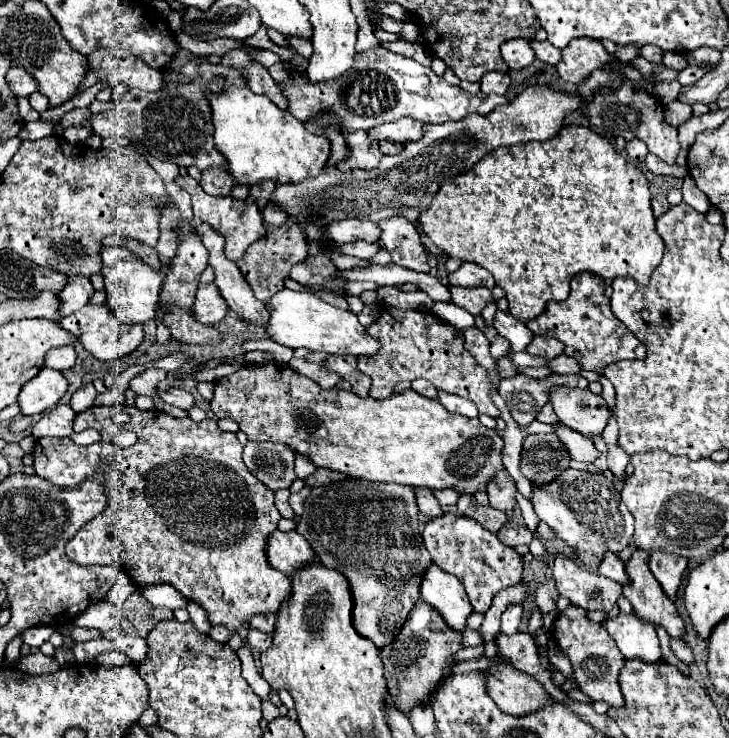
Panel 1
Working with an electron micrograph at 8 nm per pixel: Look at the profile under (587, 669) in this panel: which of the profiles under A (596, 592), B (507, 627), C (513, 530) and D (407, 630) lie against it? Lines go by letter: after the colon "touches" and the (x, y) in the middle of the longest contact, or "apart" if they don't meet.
A: touches (579, 607)
B: apart
C: apart
D: apart

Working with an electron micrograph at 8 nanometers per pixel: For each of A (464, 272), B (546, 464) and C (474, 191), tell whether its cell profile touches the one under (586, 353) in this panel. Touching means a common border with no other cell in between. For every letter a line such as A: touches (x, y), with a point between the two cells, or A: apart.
A: apart
B: apart
C: touches (568, 291)

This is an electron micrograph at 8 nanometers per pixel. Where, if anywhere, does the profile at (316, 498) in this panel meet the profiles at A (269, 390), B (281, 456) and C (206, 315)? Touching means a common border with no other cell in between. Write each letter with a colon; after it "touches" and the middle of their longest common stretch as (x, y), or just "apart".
A: touches (381, 482)
B: apart
C: apart

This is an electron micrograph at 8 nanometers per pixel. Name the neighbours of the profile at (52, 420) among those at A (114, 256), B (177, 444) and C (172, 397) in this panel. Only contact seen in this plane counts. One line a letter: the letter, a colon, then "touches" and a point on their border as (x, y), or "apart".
A: apart
B: touches (54, 436)
C: apart

